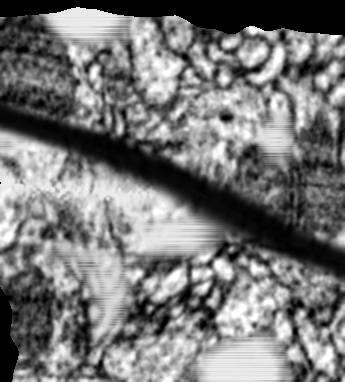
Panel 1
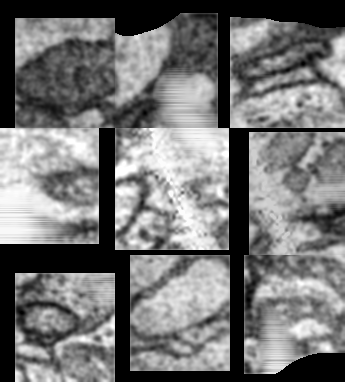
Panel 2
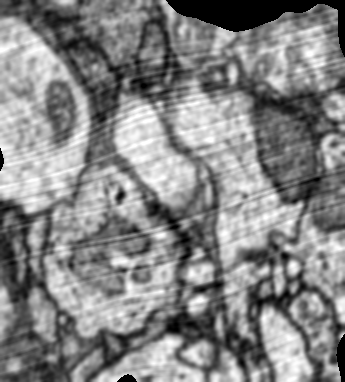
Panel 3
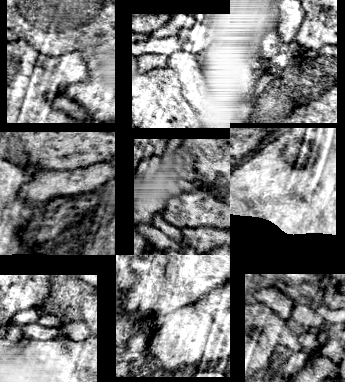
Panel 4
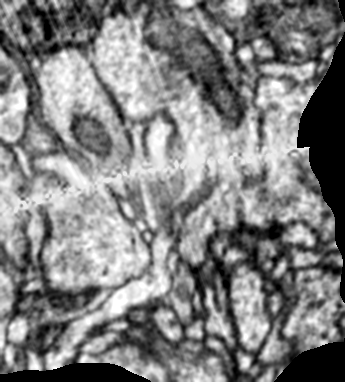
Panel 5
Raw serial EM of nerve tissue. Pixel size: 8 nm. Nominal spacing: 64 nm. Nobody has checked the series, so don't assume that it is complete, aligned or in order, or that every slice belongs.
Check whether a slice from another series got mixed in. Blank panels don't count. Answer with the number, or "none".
1

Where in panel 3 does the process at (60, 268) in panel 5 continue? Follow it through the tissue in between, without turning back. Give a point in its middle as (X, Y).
(109, 256)

